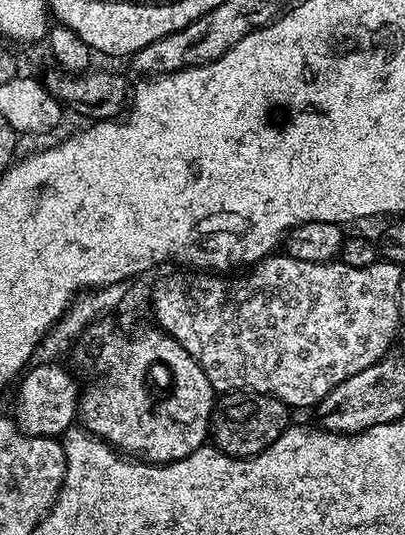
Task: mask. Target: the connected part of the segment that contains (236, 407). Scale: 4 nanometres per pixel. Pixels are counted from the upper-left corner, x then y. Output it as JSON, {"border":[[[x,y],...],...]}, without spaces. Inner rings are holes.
{"border":[[[232,390],[223,393],[214,403],[210,417],[213,445],[232,458],[252,458],[264,452],[291,425],[291,411],[286,403],[270,394],[257,394],[251,390]]]}

